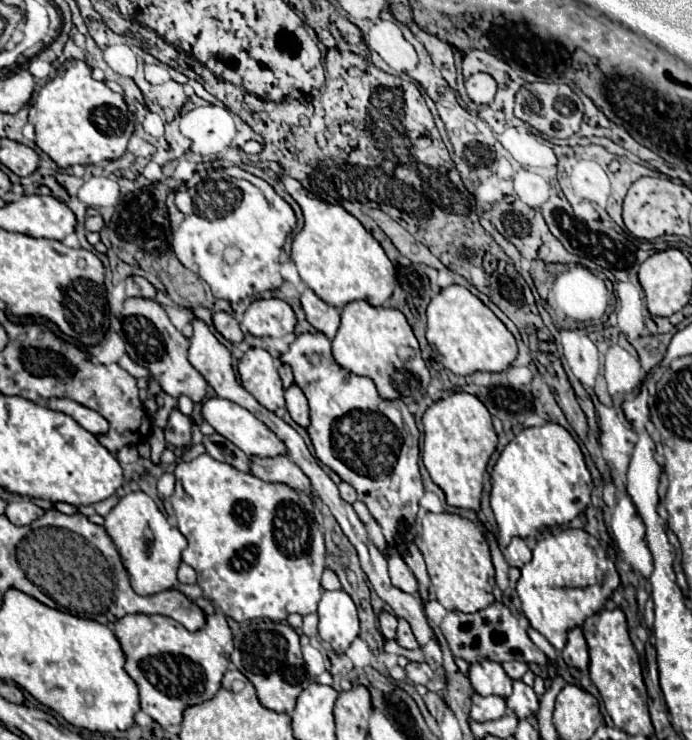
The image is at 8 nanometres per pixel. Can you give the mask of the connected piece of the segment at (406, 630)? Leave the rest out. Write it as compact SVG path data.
M399 618L397 638L395 638L395 640L397 640L399 646L403 646L403 648L407 648L407 650L417 650L417 648L419 648L419 644L417 644L413 632L411 632L411 626L409 626L403 618Z

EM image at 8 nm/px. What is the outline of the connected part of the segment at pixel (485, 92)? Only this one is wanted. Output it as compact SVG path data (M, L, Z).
M473 74L465 80L465 88L475 104L489 104L495 98L497 84L489 74Z

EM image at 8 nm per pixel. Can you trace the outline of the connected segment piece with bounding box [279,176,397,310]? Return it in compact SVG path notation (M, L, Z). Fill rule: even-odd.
M279 176L279 182L295 198L305 216L305 226L295 236L291 250L291 258L305 286L337 310L353 300L365 300L371 306L385 306L393 294L397 278L381 244L341 206L311 198L295 178Z

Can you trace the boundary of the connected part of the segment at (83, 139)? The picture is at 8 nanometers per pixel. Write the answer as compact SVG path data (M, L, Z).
M81 60L65 62L53 80L49 80L37 100L29 106L29 122L35 126L35 144L59 166L69 168L75 164L99 164L103 160L117 160L133 134L133 114L127 110L127 104L121 94L91 78L91 68Z

